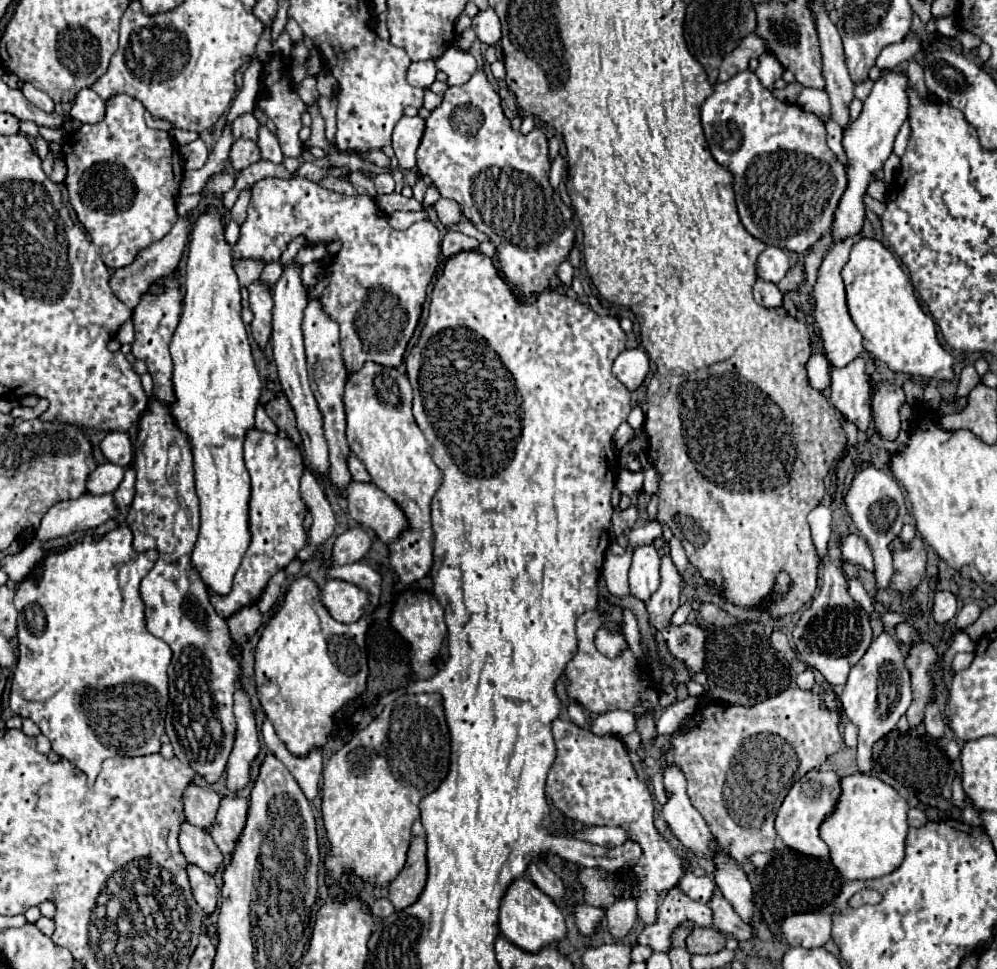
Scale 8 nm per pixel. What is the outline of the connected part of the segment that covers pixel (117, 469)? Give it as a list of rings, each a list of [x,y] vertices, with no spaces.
[[[104,463],[104,465],[98,465],[88,481],[86,481],[86,491],[90,495],[104,495],[104,493],[114,493],[114,489],[120,485],[124,477],[124,469],[120,465],[114,465],[114,463]]]

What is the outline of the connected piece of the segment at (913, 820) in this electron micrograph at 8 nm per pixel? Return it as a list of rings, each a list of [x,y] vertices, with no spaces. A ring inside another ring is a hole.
[[[910,808],[908,811],[908,823],[912,827],[921,827],[928,822],[924,811],[918,808]]]

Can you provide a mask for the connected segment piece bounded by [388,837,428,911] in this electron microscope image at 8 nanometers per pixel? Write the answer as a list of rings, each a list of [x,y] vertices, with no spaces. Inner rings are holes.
[[[414,837],[402,873],[388,887],[390,889],[388,899],[392,901],[396,911],[410,907],[418,899],[418,895],[426,885],[426,875],[428,875],[426,841],[422,837]]]

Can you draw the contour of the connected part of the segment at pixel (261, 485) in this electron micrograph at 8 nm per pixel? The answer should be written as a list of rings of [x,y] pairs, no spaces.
[[[252,427],[246,431],[244,459],[252,479],[252,495],[248,503],[248,527],[252,535],[250,547],[234,575],[232,591],[228,595],[216,595],[212,589],[208,589],[208,597],[216,613],[224,619],[232,617],[246,605],[258,603],[268,579],[280,569],[288,567],[296,553],[306,545],[306,531],[302,525],[306,505],[300,497],[300,477],[304,469],[300,449],[290,439],[282,439]]]

